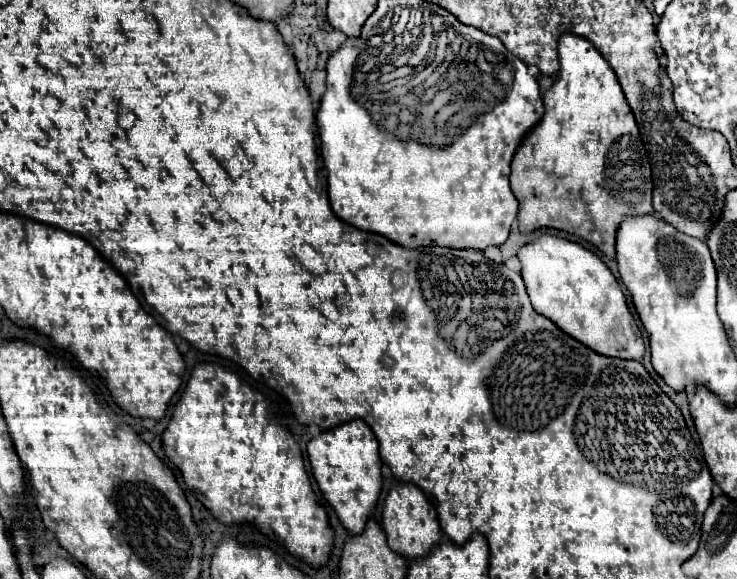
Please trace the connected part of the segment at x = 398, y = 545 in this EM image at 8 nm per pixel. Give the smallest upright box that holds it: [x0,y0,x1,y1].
[382,482,442,556]

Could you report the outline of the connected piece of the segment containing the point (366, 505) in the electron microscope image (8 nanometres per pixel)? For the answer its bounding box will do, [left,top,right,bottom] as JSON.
[306,420,382,534]

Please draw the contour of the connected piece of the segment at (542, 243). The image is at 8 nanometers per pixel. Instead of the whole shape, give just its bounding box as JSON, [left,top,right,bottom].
[516,234,644,360]

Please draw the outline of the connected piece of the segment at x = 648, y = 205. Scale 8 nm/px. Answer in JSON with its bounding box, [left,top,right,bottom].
[510,32,654,258]

